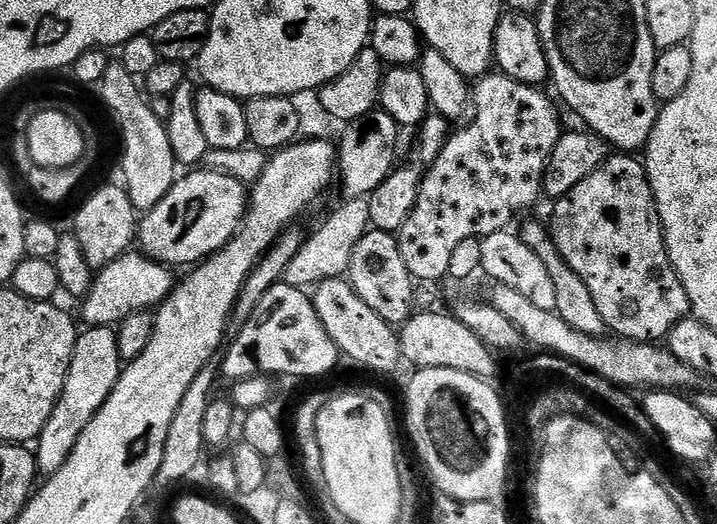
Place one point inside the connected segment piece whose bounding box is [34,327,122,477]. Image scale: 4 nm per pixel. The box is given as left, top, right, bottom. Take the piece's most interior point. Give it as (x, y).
(95, 366)

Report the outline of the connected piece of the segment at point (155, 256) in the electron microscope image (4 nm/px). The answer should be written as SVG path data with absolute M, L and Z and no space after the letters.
M211 170L189 172L192 172L189 176L181 175L177 179L176 185L169 190L166 198L162 198L162 202L154 205L149 212L143 213L138 224L139 251L148 259L156 260L157 263L165 266L177 266L176 264L195 266L200 261L213 256L219 248L225 248L238 235L250 203L249 189L242 182L235 180L233 176Z

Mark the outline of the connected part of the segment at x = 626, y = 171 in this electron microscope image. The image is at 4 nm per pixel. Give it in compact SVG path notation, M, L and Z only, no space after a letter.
M609 155L607 162L602 167L594 170L594 174L590 174L590 178L582 178L582 182L578 182L578 186L574 186L574 190L570 190L570 194L555 201L553 208L556 209L552 212L552 224L550 223L552 241L558 246L558 254L562 254L562 258L568 263L570 270L574 270L574 274L578 274L578 278L582 278L582 282L586 282L586 286L590 290L590 298L594 298L594 306L598 306L598 314L602 314L605 329L609 333L637 342L660 342L667 337L668 331L679 320L683 320L689 315L688 295L670 262L668 251L664 245L664 228L660 224L660 216L656 213L656 199L648 181L648 172L635 155Z

